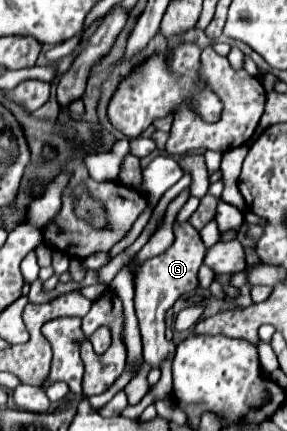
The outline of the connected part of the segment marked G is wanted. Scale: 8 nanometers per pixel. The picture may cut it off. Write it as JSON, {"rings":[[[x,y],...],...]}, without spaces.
{"rings":[[[174,221],[174,243],[160,255],[136,263],[134,269],[134,309],[138,317],[138,329],[142,335],[142,355],[144,361],[148,361],[152,367],[160,367],[160,361],[166,357],[172,357],[176,347],[172,341],[166,341],[164,331],[164,315],[166,311],[186,295],[188,291],[198,289],[198,269],[204,263],[206,257],[206,245],[202,243],[198,231],[188,223],[176,223]]]}

